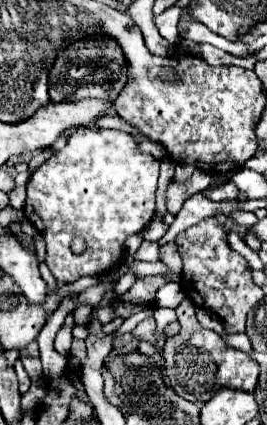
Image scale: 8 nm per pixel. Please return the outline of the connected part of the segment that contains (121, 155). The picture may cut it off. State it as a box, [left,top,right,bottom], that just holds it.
[24,129,158,283]

